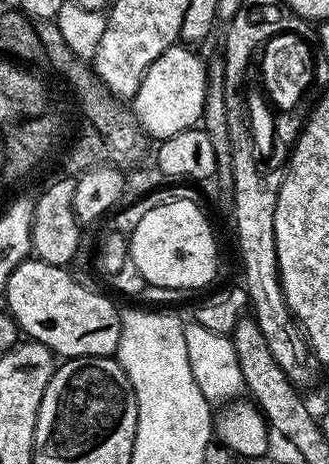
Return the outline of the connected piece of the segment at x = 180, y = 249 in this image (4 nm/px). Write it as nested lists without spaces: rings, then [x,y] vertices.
[[[170,200],[167,204],[157,206],[153,210],[149,210],[149,214],[145,214],[145,218],[141,218],[141,222],[137,222],[137,226],[130,229],[131,236],[131,252],[129,258],[136,264],[137,270],[140,271],[143,278],[151,288],[203,288],[206,284],[211,284],[215,280],[215,271],[219,268],[219,248],[215,245],[215,232],[211,229],[211,224],[207,221],[207,216],[198,208],[195,200]]]

